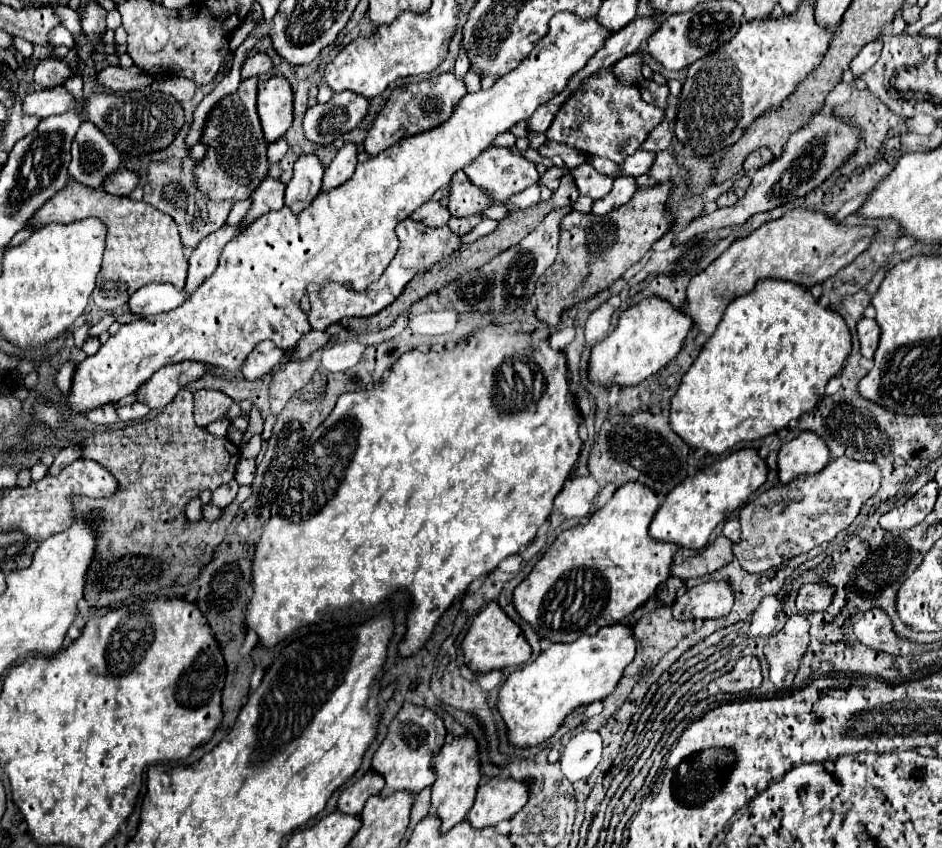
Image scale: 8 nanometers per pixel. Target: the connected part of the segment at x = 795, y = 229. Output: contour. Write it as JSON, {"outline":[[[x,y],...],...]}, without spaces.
{"outline":[[[793,209],[761,225],[749,237],[737,239],[705,271],[695,275],[687,287],[687,315],[691,315],[703,335],[713,335],[727,305],[739,295],[749,293],[759,279],[783,279],[807,287],[823,283],[859,257],[861,251],[869,249],[873,237],[877,237],[877,229],[873,227],[849,227],[813,209]]]}

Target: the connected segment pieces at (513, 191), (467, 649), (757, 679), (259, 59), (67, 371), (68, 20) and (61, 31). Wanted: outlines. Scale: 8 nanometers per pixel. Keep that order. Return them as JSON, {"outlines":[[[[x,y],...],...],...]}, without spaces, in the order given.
{"outlines":[[[[507,147],[485,149],[485,153],[481,153],[481,157],[477,157],[477,161],[469,163],[463,171],[473,185],[477,185],[479,189],[485,191],[491,205],[505,205],[509,201],[509,197],[521,193],[523,189],[527,189],[529,185],[535,185],[539,181],[539,173],[537,173],[535,165],[519,155],[513,155],[511,149],[507,149]]],[[[489,601],[481,609],[481,613],[473,619],[463,639],[463,653],[465,653],[465,663],[469,669],[491,671],[491,669],[505,669],[505,667],[527,663],[531,657],[531,647],[521,627],[499,607],[497,601]]],[[[741,657],[737,665],[725,673],[723,677],[715,679],[715,693],[737,693],[743,689],[759,687],[763,681],[761,665],[755,661],[755,657]]],[[[257,51],[249,55],[241,67],[241,79],[253,77],[253,75],[267,75],[273,71],[273,59],[265,51]]],[[[67,363],[67,365],[63,365],[63,367],[59,369],[59,373],[57,373],[57,379],[55,379],[55,381],[57,381],[57,387],[59,387],[59,391],[61,391],[61,393],[67,393],[67,391],[69,391],[73,371],[75,371],[75,365],[71,365],[71,363]]],[[[57,7],[57,13],[59,13],[59,17],[63,19],[63,25],[65,25],[73,35],[77,35],[77,33],[79,33],[77,13],[75,13],[71,7]]],[[[55,27],[51,33],[49,33],[49,43],[59,47],[59,45],[65,45],[65,47],[73,47],[73,35],[65,29],[65,27]]]]}

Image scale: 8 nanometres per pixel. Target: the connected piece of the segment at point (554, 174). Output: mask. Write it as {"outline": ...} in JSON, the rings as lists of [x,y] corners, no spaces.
{"outline":[[[551,167],[541,175],[541,183],[547,185],[551,191],[555,191],[559,187],[559,181],[563,175],[565,175],[565,167]]]}

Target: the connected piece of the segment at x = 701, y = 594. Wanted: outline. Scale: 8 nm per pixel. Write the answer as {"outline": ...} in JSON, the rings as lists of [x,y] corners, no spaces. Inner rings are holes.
{"outline":[[[705,581],[691,589],[687,589],[681,597],[673,603],[673,617],[675,619],[717,619],[731,611],[733,607],[733,589],[725,581]]]}

